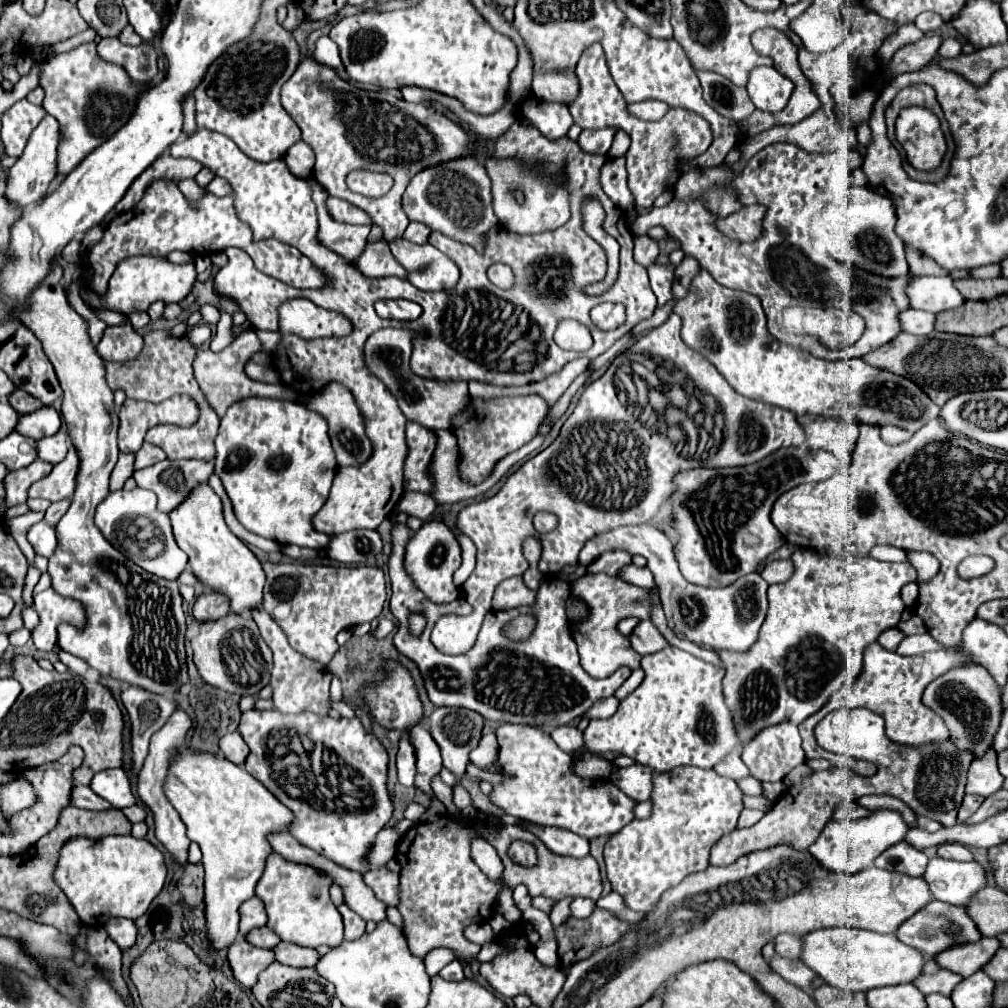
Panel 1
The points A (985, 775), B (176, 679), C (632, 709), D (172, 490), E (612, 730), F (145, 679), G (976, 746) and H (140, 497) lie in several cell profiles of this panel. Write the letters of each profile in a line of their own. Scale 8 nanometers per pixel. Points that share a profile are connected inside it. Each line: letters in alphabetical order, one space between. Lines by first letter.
A
B F
C E
D
G
H

